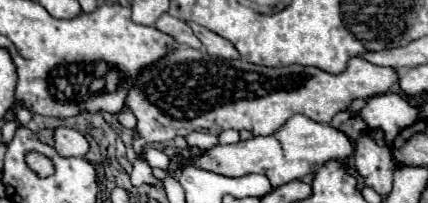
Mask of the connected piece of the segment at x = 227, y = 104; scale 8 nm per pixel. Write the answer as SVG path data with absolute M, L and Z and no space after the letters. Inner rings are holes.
M178 47L172 53L168 53L164 59L160 59L156 65L142 71L136 85L128 93L128 101L126 101L128 109L138 119L136 129L134 129L134 141L132 141L134 153L136 153L134 169L130 173L132 185L136 185L136 187L156 185L156 177L152 175L152 167L142 157L142 149L148 143L158 141L158 125L174 129L178 135L188 135L192 131L220 133L222 129L238 129L238 131L246 129L252 135L270 135L278 127L282 127L282 123L286 123L286 119L294 113L302 113L318 123L330 123L332 117L336 113L340 113L342 109L346 109L346 105L352 99L358 99L358 97L368 99L372 95L386 93L396 83L396 79L398 79L398 73L392 67L372 65L372 63L364 61L362 57L352 57L350 67L346 67L346 71L332 75L332 73L326 73L318 67L304 67L304 65L262 67L262 65L254 65L254 63L244 61L244 59L240 59L240 61L238 59L236 61L222 59L222 57L212 57L212 55L202 53L198 49L192 49L192 47Z

